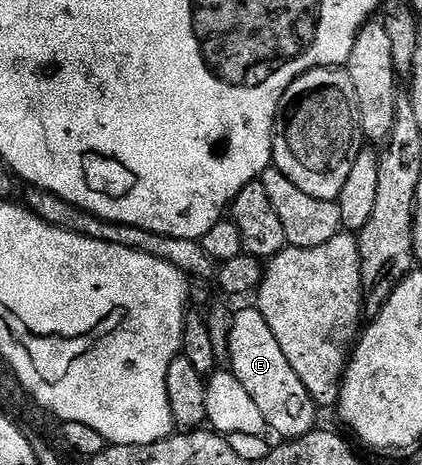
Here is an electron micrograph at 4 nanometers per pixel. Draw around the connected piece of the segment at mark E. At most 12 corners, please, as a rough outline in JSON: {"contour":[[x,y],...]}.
{"contour":[[256,307],[231,316],[228,369],[267,426],[302,437],[319,406]]}

